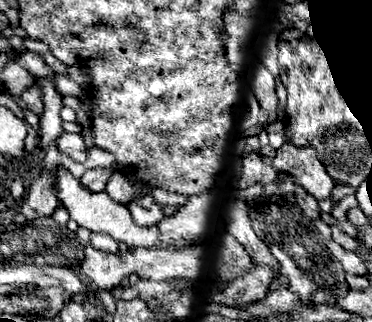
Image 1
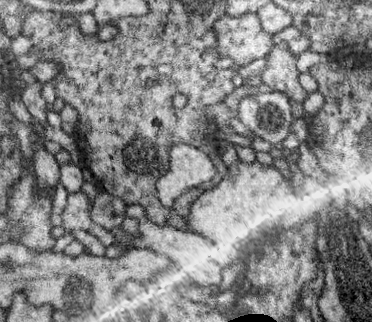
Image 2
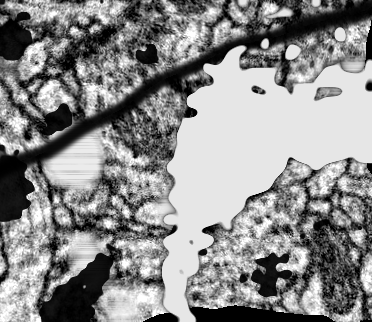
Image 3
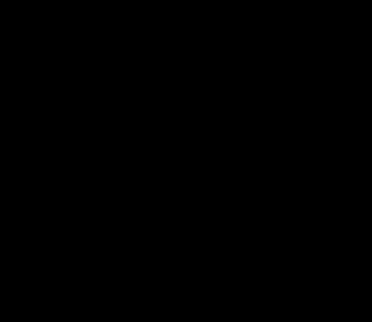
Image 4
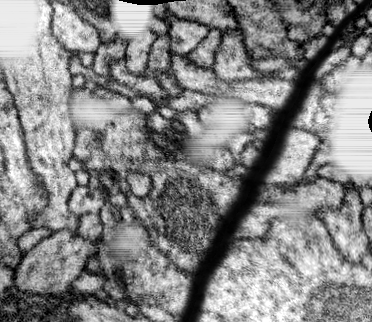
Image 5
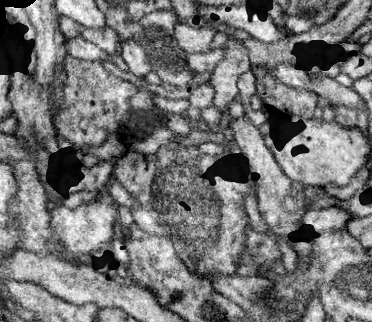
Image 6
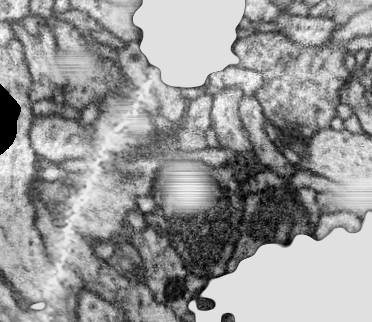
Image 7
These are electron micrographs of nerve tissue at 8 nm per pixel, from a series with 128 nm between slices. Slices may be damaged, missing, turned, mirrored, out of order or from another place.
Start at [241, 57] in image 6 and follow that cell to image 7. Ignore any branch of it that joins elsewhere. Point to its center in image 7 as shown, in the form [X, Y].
[225, 113]

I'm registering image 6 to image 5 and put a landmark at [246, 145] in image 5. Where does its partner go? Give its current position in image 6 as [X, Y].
[238, 117]

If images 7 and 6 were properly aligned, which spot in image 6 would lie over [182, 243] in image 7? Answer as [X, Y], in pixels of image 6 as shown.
[179, 250]

